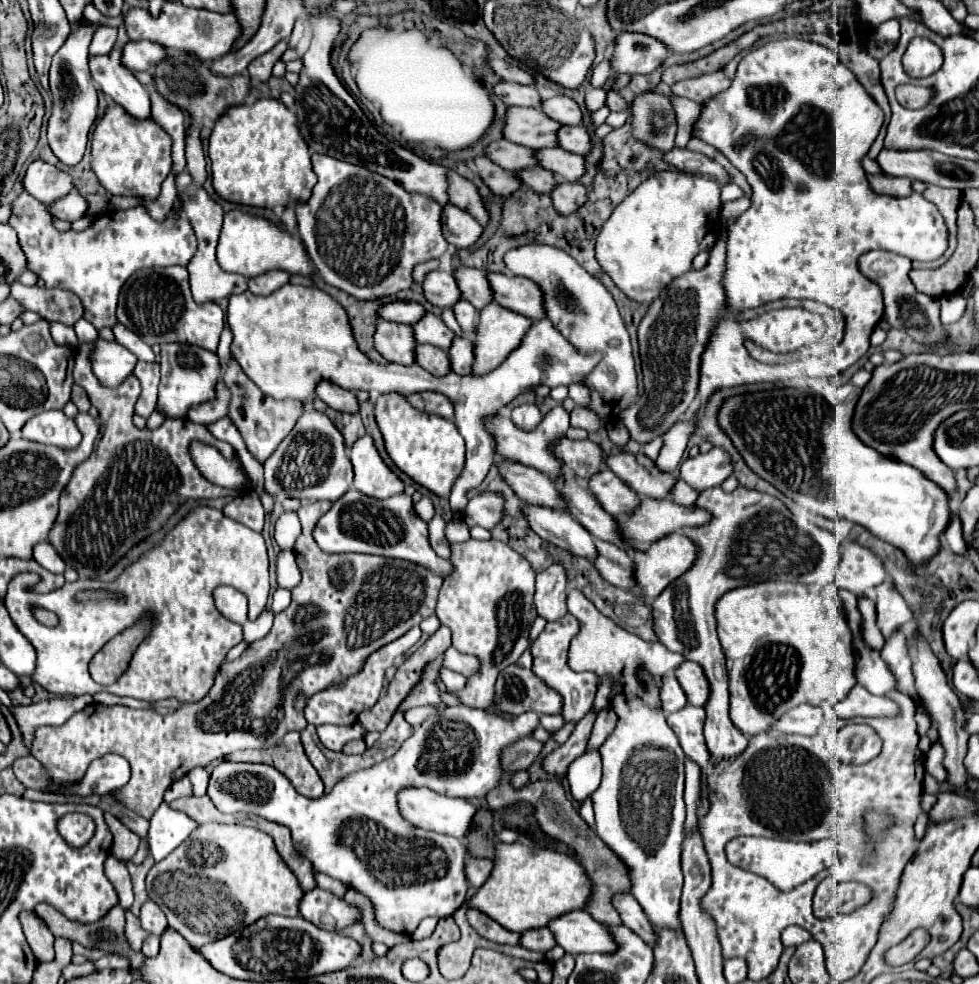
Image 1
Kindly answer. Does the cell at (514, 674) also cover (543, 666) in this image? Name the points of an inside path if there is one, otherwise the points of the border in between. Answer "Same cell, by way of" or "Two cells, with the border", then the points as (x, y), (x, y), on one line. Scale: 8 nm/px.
Two cells, with the border (529, 649), (533, 658), (533, 673), (547, 687), (551, 687), (552, 690), (555, 690), (562, 697), (563, 710), (561, 714)

